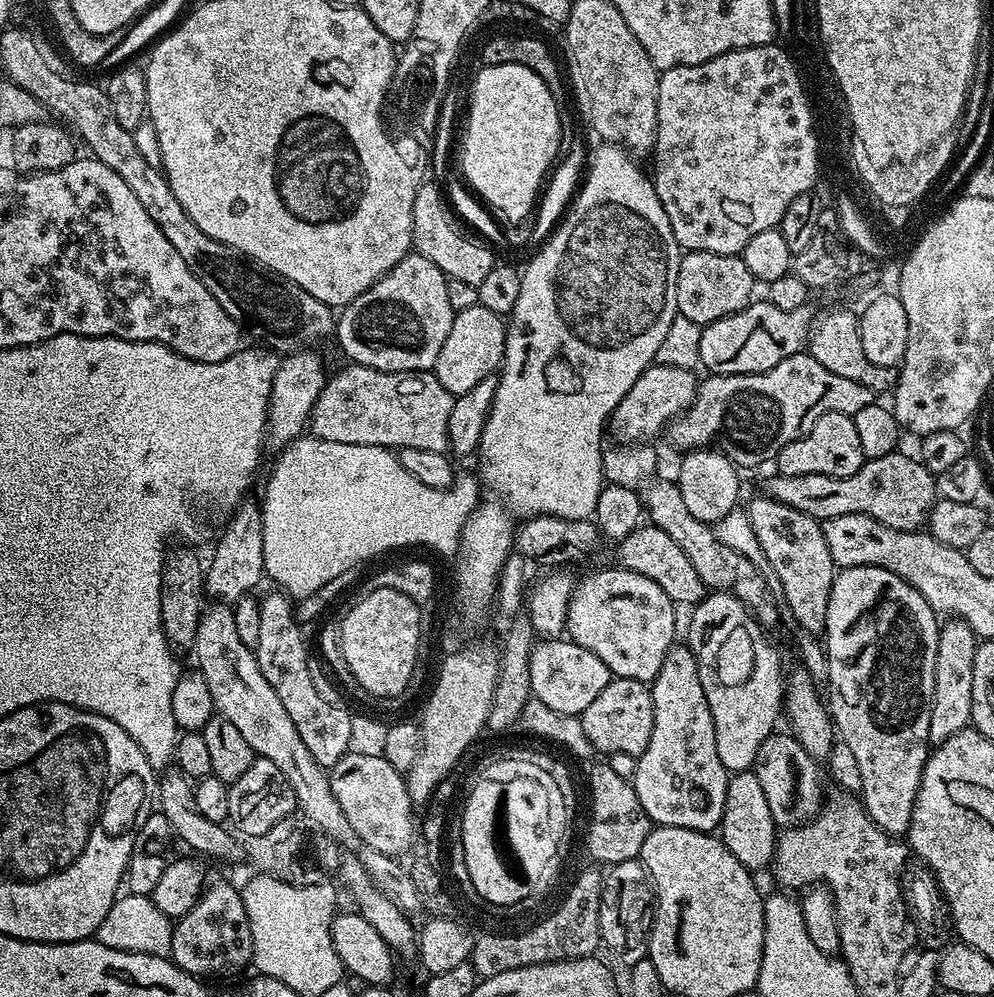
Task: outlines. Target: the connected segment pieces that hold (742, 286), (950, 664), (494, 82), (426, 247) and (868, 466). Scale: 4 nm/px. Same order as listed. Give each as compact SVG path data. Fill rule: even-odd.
M685 251L680 258L676 279L676 311L690 318L690 322L698 322L703 326L753 303L752 287L754 281L743 255Z
M948 618L940 625L938 658L934 666L934 698L930 710L929 738L933 745L946 742L972 722L974 694L974 650L978 637L972 628L959 618Z
M490 64L488 68L481 68L475 74L477 76L472 84L472 105L468 108L468 125L464 128L464 149L460 152L460 168L465 176L463 179L467 187L493 213L501 212L510 223L520 224L527 216L528 220L533 215L542 185L554 161L561 155L561 105L550 94L546 82L542 82L542 78L534 74L534 70L526 70L526 66Z
M431 182L420 184L418 194L414 194L412 248L422 254L422 258L430 258L430 262L434 262L434 266L438 266L438 270L442 270L449 280L458 278L474 285L480 284L482 278L490 274L494 263L493 249L477 239L456 215L456 209L452 207L445 189L443 192L438 185Z
M897 450L882 458L865 460L857 472L846 478L826 474L772 474L766 492L778 502L794 506L794 510L802 510L821 522L842 514L863 514L899 532L914 532L925 527L928 513L938 499L937 477L915 455L903 456L902 453Z

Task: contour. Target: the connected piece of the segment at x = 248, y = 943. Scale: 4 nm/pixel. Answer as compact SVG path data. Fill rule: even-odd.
M209 883L198 902L175 923L171 960L176 967L197 978L232 974L251 963L253 939L241 891L226 883Z

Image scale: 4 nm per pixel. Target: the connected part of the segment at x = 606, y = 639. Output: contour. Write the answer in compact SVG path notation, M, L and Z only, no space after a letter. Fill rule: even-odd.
M619 566L611 567L590 573L573 587L568 603L567 639L596 654L613 677L650 682L674 646L677 605L658 582Z

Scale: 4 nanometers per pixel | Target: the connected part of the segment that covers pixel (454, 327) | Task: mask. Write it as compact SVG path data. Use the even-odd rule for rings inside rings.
M480 303L470 306L470 310L462 310L452 317L450 334L446 334L446 342L442 342L442 350L438 350L434 374L442 386L453 398L466 394L473 386L478 386L482 378L493 375L504 362L505 317L494 314L494 310L486 310Z

